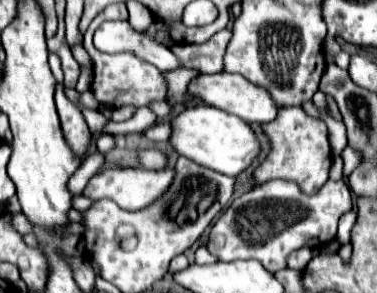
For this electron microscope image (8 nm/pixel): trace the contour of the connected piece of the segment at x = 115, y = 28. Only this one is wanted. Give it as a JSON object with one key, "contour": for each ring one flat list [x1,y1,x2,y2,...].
{"contour":[[105,21,95,31,95,47,103,53,121,53,133,51,139,59,153,63,159,71,173,71,179,65,179,59,157,39,149,39,145,33,135,31,129,21]]}

